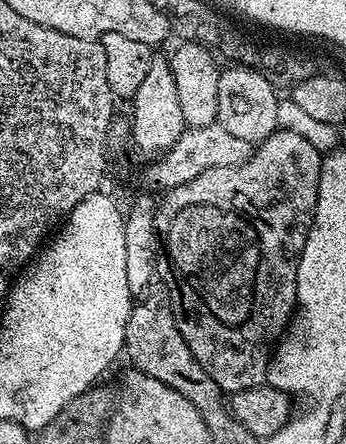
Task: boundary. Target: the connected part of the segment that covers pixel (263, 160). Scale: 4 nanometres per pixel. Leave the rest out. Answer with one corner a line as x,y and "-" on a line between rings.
279,127
274,130
274,133
268,135
266,139
260,142
260,144
251,152
250,158
246,161
242,161
238,165
228,165
220,167
212,167
208,171
204,171
200,175
196,175
196,179
192,179
188,183
183,185
177,185
176,188
169,190
165,194
166,197
156,209
156,224
158,226
158,236
160,238
161,248
164,250
164,256
161,258
160,265
165,271
164,281
172,281
172,287
178,287
176,293
170,293
170,295
176,295
176,300
172,302
174,306
174,315
178,319
178,330
180,335
188,343
188,347
192,351
192,355
196,359
196,363
200,363
200,367
204,367
204,371
208,371
208,375
212,375
212,379
225,391
227,394
235,393
236,391
244,391
248,387
256,387
257,385
266,384
266,368
270,366
270,358
272,356
272,350
275,348
276,342
281,338
285,328
290,323
291,317
294,316
294,311
297,306
298,300
296,299
296,275
298,274
298,264
302,258
302,252
304,251
304,243
308,239
310,234
310,228
314,226
314,216
316,215
316,207
318,206
318,188
320,187
320,167
322,166
323,154
316,147
312,147
312,143
308,143
308,139
304,139
304,135
300,135
293,127

